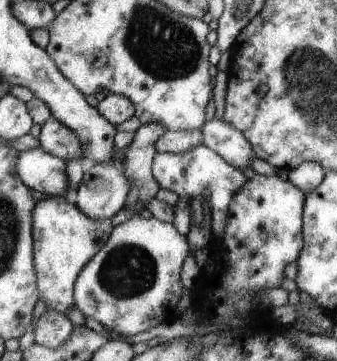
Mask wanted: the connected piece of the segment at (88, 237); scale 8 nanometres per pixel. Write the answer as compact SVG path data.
M49 196L35 202L31 211L32 240L33 240L33 265L36 273L36 290L38 300L43 301L45 308L59 313L67 313L67 308L73 306L73 282L77 273L86 261L107 241L110 231L110 219L103 221L92 220L81 213L73 204L68 203L61 196Z

